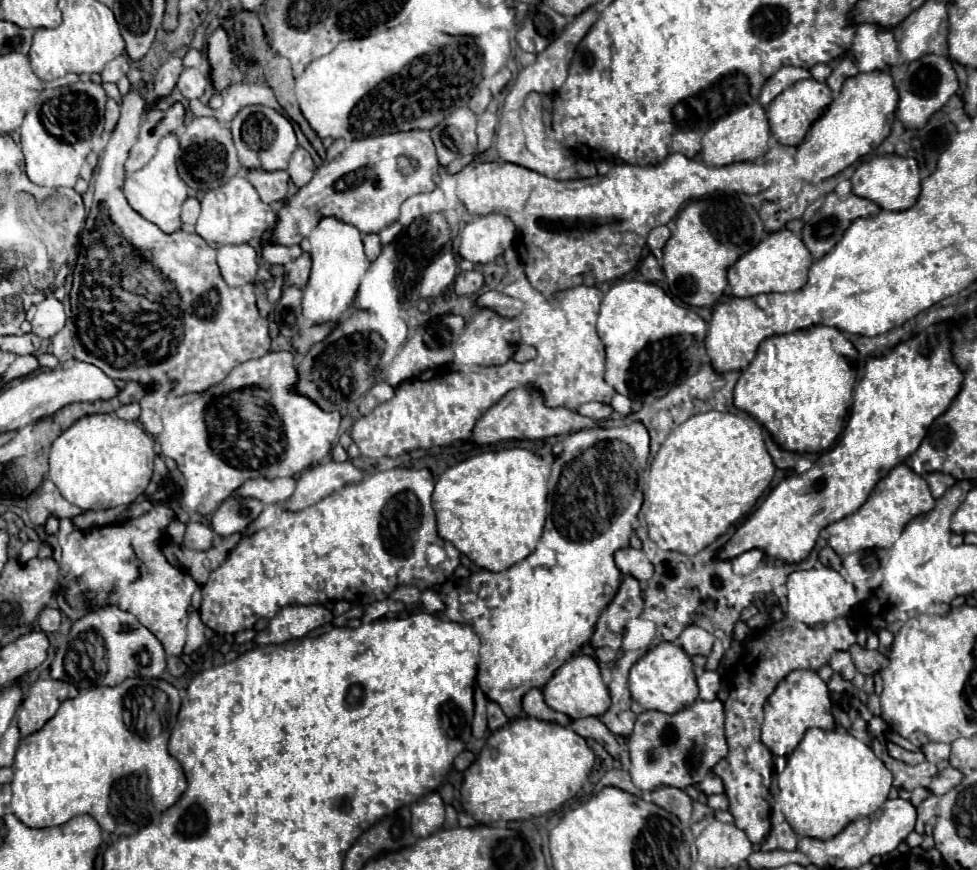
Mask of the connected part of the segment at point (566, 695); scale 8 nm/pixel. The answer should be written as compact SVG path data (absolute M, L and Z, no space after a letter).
M574 656L566 664L562 664L554 672L550 682L544 686L544 700L552 710L562 712L570 718L586 718L586 716L600 716L608 710L610 692L608 686L602 682L598 662L590 656Z

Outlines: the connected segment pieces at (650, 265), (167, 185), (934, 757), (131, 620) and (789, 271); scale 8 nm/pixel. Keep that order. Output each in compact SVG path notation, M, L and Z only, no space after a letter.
M650 254L644 258L642 266L640 266L640 274L648 280L648 282L662 282L664 280L664 272L660 268L660 264L656 262L656 258Z
M174 134L164 136L158 144L158 152L154 158L138 172L130 174L124 182L124 194L130 206L148 222L156 224L164 232L176 232L182 222L180 222L180 208L184 200L188 198L188 186L184 180L178 176L176 170L176 150L178 150L178 140Z
M930 742L930 744L924 744L920 750L926 754L928 762L940 762L940 760L948 760L950 758L950 744Z
M104 606L100 610L88 612L84 618L76 620L74 624L80 626L78 630L94 628L104 642L108 670L104 674L102 684L116 686L124 682L124 678L136 678L136 676L160 678L162 672L166 670L166 652L164 646L158 642L158 638L146 626L142 626L130 612L124 612L118 606Z
M790 230L772 232L758 246L746 252L734 266L730 266L728 284L732 288L732 296L752 298L758 294L776 294L776 292L792 294L806 284L812 262L814 262L812 254L796 234L792 234Z

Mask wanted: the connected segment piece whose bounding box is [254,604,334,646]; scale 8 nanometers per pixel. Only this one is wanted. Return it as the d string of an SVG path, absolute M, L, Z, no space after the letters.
M292 604L282 608L268 627L257 632L254 643L258 646L282 644L292 638L302 638L310 634L314 628L320 628L332 622L334 614L322 604Z

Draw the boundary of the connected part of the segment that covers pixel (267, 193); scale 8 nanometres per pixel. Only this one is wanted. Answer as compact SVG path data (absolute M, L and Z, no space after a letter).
M248 170L246 178L250 184L256 188L260 198L266 204L272 202L284 202L286 198L286 188L288 188L288 172L286 170L276 170L276 172L264 172L264 170Z

